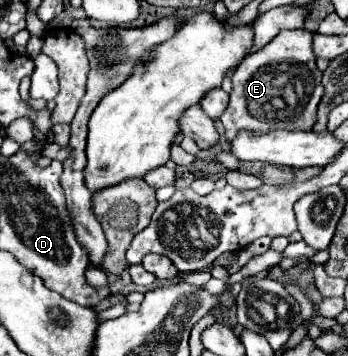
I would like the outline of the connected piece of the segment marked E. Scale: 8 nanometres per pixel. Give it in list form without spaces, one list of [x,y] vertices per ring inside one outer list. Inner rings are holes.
[[[284,30],[280,32],[270,44],[266,44],[264,48],[260,48],[258,52],[254,52],[252,56],[246,56],[244,62],[240,64],[240,68],[236,68],[234,76],[232,76],[232,94],[230,94],[230,104],[222,116],[222,124],[226,128],[224,138],[228,142],[232,142],[238,134],[238,130],[250,130],[256,134],[266,134],[272,130],[312,130],[314,122],[316,122],[316,110],[320,104],[320,98],[324,94],[324,88],[320,84],[320,76],[322,72],[316,68],[316,56],[312,52],[312,34],[308,30]],[[294,90],[296,94],[296,102],[288,100]]]

